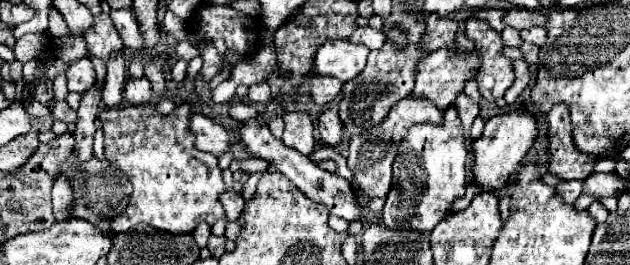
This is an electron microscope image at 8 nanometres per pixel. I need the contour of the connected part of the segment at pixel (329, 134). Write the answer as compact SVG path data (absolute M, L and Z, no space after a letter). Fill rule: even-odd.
M336 103L320 115L318 131L320 131L320 143L322 143L322 145L336 147L336 145L342 143L342 121L340 121L340 117L338 117L338 107L336 107Z

